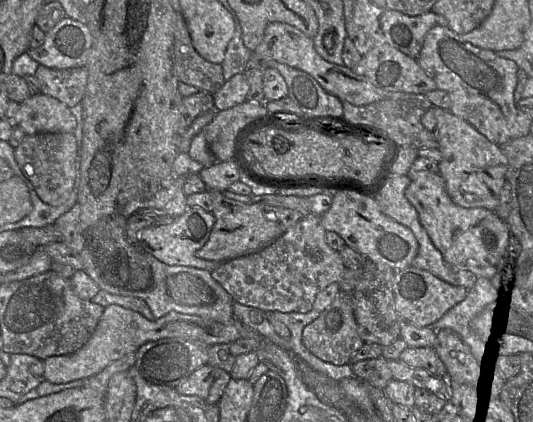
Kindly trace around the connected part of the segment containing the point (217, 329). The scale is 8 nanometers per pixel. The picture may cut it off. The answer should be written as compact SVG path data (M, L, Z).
M110 305L104 309L94 333L85 345L74 353L52 356L44 360L43 378L54 384L89 378L123 356L136 353L143 344L166 338L201 341L212 346L234 342L240 338L240 333L236 327L236 319L234 323L219 323L197 315L171 311L159 319L150 321L138 312Z

